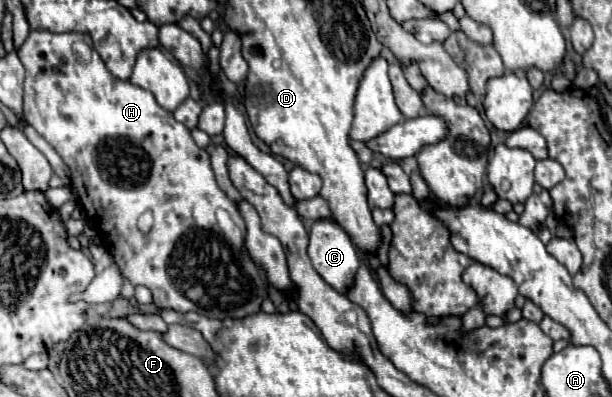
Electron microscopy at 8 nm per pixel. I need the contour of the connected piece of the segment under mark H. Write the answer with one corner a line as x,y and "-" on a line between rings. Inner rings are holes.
49,30
29,32
19,48
19,60
25,66
23,114
71,168
71,184
77,192
77,202
83,208
85,218
95,218
95,228
105,234
109,252
123,276
133,286
147,286
153,294
155,306
159,308
197,312
217,320
241,320
261,312
269,280
253,262
245,246
233,246
217,226
215,210
225,208
231,212
235,224
245,232
235,202
217,186
209,154
193,142
191,132
183,124
177,124
169,110
163,110
155,102
151,92
131,84
129,80
115,78
95,50
89,64
79,64
71,48
75,40
87,40
91,44
87,34
55,34
-
145,210
153,216
149,234
143,234
135,226

